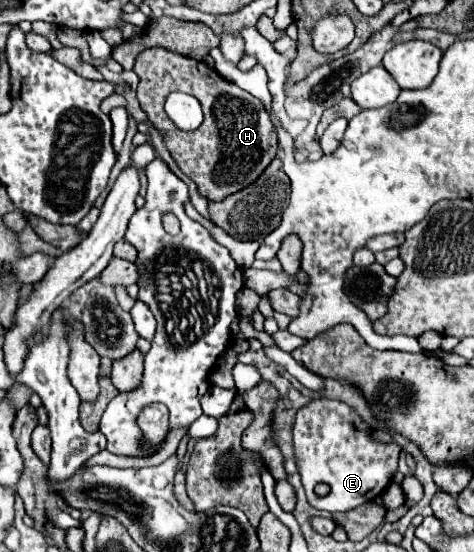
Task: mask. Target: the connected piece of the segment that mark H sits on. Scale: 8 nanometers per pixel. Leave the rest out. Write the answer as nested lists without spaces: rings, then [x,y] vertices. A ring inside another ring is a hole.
[[[147,48],[137,60],[133,72],[139,76],[137,98],[147,114],[149,122],[161,132],[167,150],[171,152],[179,170],[197,184],[197,190],[207,200],[223,200],[225,196],[243,190],[269,166],[277,154],[277,130],[269,118],[267,108],[261,100],[249,92],[227,82],[217,70],[205,62],[181,56],[165,48]],[[181,90],[195,96],[201,106],[205,120],[195,132],[183,132],[177,126],[171,126],[163,102],[167,94]],[[215,162],[235,162],[231,170],[215,170]]]

